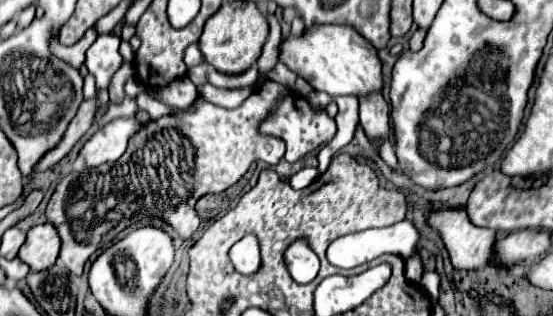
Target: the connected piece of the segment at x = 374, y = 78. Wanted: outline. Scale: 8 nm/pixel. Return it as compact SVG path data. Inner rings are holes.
M323 24L313 26L311 30L305 30L301 38L289 36L285 44L281 44L281 62L285 62L297 76L305 78L315 90L327 92L329 96L367 96L369 92L381 92L383 90L383 74L381 74L381 60L377 56L377 50L351 26L339 26L339 24Z

